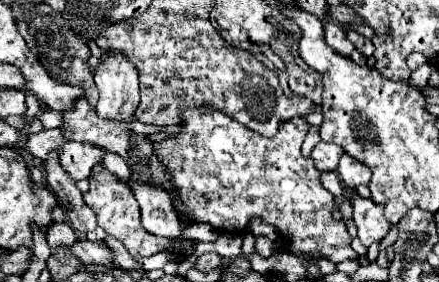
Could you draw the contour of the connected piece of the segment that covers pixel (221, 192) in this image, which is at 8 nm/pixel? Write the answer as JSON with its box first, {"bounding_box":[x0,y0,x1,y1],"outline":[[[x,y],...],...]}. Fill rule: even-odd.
{"bounding_box":[155,109,357,263],"outline":[[[187,109],[181,131],[173,137],[155,141],[155,155],[175,185],[169,193],[171,201],[177,201],[173,205],[183,209],[183,213],[191,213],[191,219],[209,223],[217,231],[225,233],[245,233],[249,219],[259,217],[273,225],[279,235],[283,235],[285,247],[299,257],[319,255],[333,263],[357,259],[357,253],[351,249],[351,237],[345,223],[333,219],[333,195],[321,185],[321,173],[313,161],[301,155],[301,143],[309,127],[311,125],[303,117],[293,117],[291,121],[283,121],[283,125],[279,125],[279,133],[275,137],[261,137],[221,111]]]}

